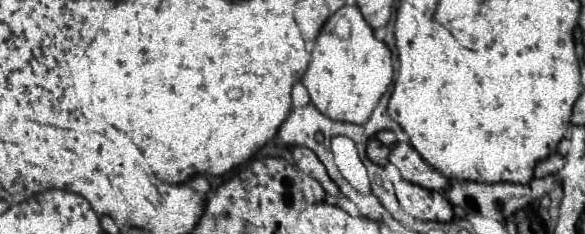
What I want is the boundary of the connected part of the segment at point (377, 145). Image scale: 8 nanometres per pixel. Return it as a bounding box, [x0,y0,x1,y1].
[366,137,388,167]

